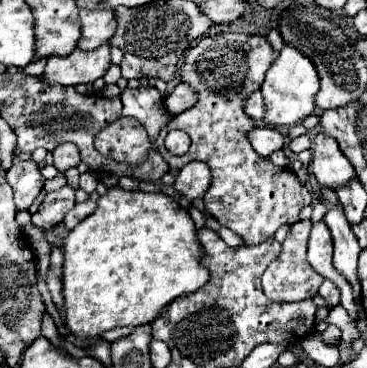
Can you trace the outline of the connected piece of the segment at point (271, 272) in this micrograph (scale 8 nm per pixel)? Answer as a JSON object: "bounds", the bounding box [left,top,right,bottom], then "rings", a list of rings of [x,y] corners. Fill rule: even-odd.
{"bounds":[261,220,322,302],"rings":[[[302,220],[292,224],[288,238],[282,242],[282,252],[262,274],[261,282],[264,294],[272,298],[272,302],[298,302],[318,294],[318,286],[322,284],[322,276],[308,264],[306,260],[306,242],[310,234],[310,220]]]}

